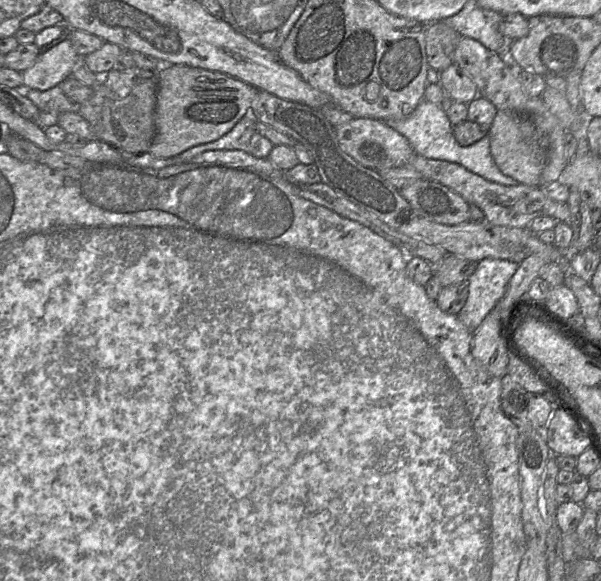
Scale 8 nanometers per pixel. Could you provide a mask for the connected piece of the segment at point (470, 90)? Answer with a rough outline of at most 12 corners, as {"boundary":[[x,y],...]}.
{"boundary":[[457,64],[440,72],[439,83],[454,102],[478,96],[476,84]]}

